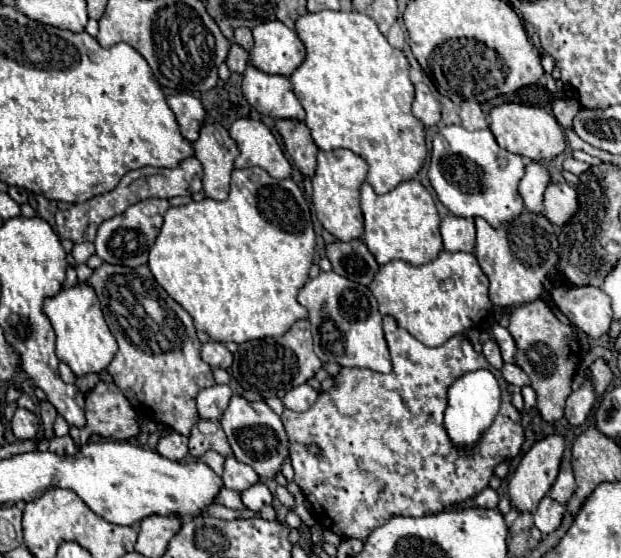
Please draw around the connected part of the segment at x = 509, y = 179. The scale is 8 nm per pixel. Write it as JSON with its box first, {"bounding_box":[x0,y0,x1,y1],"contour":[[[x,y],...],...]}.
{"bounding_box":[429,126,523,228],"contour":[[[443,126],[433,138],[429,182],[441,204],[457,218],[481,216],[493,228],[517,218],[523,210],[517,190],[523,174],[523,158],[499,148],[491,130],[469,132],[463,126]]]}

